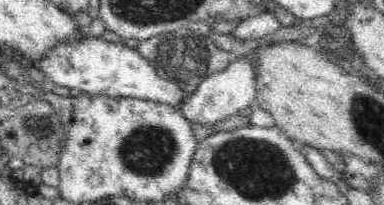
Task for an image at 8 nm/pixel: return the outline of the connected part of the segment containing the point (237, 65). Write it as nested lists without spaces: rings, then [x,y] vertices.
[[[241,57],[230,62],[226,70],[216,72],[205,78],[198,88],[191,90],[192,96],[180,103],[179,111],[189,120],[190,124],[201,122],[202,124],[215,124],[236,115],[243,108],[255,104],[256,96],[256,73],[253,69],[253,60]]]

